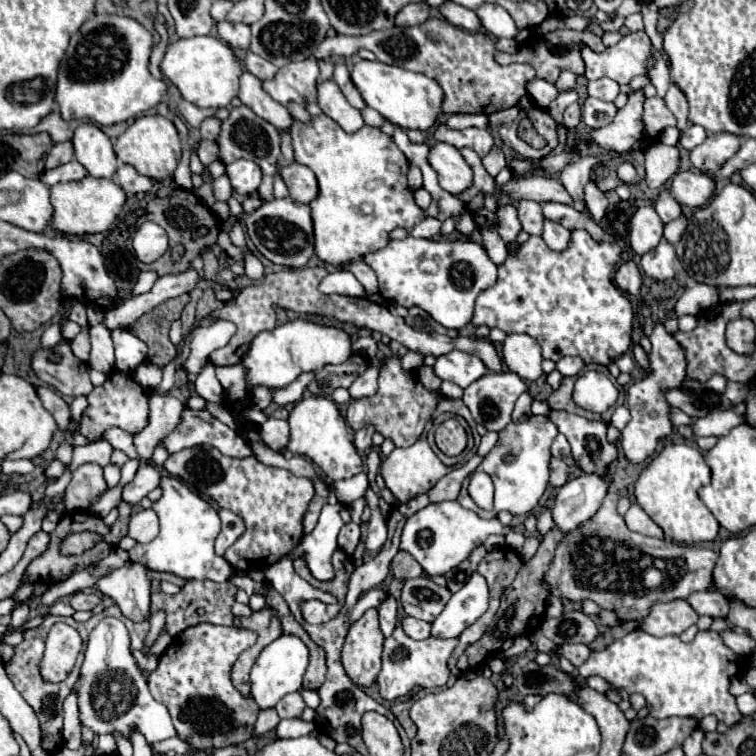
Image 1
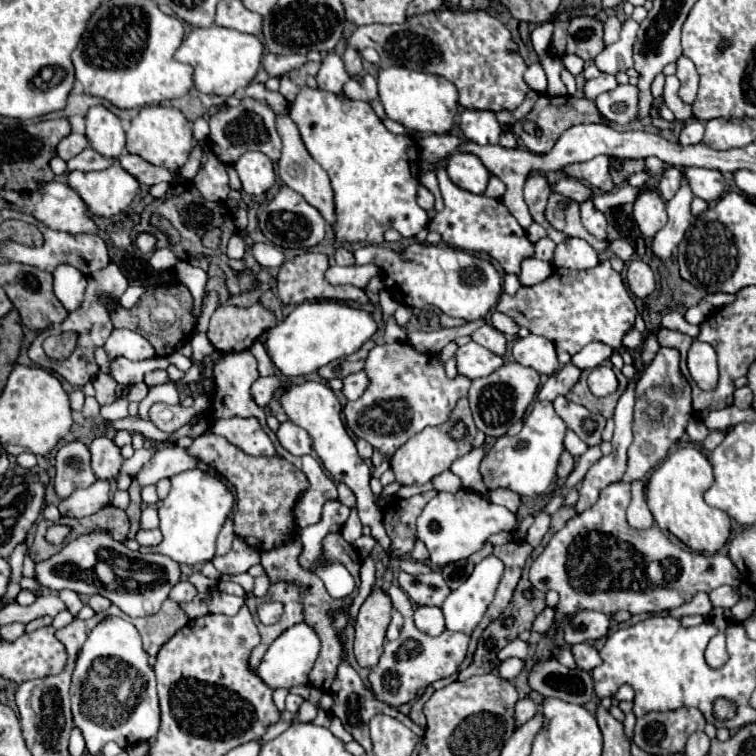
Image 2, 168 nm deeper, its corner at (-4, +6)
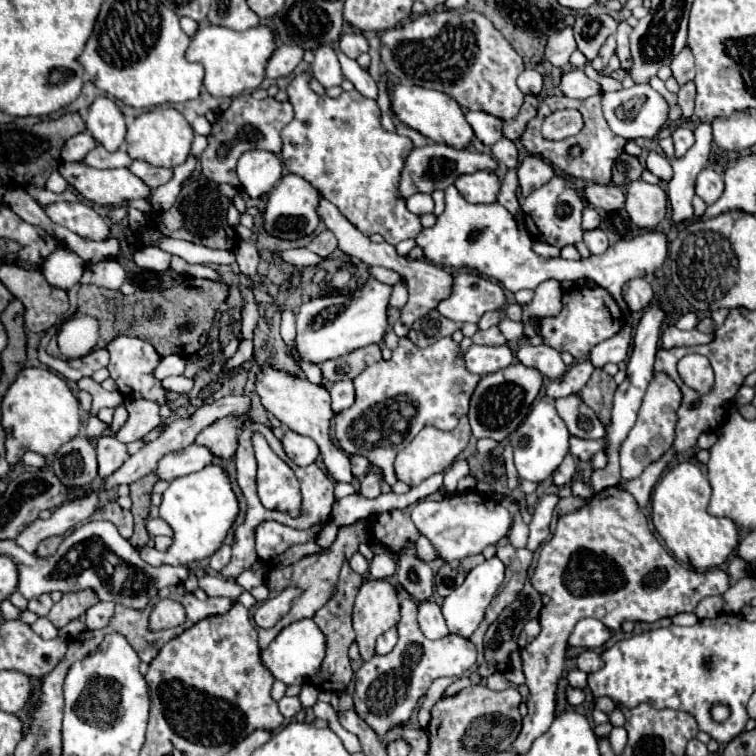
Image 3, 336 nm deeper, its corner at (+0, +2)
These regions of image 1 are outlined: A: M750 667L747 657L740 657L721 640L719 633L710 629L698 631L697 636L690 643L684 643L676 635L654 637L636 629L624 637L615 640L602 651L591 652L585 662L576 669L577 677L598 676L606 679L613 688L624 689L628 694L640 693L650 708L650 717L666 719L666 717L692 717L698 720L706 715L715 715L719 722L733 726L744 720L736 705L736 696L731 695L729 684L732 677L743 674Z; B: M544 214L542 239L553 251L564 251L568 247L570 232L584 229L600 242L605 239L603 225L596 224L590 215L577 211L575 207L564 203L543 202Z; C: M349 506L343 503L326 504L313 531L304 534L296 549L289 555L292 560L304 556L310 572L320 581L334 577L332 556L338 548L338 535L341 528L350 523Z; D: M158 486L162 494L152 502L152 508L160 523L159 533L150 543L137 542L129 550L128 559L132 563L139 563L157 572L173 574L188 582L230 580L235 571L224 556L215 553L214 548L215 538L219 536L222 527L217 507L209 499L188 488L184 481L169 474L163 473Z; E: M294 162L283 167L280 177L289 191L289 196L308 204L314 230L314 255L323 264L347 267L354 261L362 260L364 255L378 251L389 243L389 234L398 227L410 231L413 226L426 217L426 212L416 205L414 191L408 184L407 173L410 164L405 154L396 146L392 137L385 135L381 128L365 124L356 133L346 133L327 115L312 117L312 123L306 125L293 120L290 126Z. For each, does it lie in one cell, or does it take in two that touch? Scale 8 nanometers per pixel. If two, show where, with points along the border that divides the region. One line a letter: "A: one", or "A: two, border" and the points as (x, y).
A: one
B: two, border (544, 218), (558, 221), (570, 231)
C: one
D: one
E: two, border (294, 162), (304, 164), (316, 178), (317, 191), (308, 204)

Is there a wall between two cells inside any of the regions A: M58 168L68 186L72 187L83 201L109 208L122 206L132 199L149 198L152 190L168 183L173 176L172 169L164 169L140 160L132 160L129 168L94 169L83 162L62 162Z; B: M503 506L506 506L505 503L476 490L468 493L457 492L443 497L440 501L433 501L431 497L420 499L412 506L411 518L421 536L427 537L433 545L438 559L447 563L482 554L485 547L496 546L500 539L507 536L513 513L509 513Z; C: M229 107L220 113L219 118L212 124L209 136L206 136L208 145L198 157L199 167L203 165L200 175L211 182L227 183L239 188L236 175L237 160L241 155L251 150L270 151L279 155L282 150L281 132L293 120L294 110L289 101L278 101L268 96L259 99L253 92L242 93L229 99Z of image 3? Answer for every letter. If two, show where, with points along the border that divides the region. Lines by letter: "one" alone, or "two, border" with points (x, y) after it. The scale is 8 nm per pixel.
A: two, border (127, 168), (139, 178), (151, 190)
B: one
C: one

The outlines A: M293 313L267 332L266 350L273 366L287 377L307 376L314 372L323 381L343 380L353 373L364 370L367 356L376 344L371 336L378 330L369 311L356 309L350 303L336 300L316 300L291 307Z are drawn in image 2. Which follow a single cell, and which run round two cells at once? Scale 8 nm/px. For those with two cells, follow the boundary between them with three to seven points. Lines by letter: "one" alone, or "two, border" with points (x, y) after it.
A: two, border (370, 340), (368, 339), (350, 355), (335, 358), (317, 370)

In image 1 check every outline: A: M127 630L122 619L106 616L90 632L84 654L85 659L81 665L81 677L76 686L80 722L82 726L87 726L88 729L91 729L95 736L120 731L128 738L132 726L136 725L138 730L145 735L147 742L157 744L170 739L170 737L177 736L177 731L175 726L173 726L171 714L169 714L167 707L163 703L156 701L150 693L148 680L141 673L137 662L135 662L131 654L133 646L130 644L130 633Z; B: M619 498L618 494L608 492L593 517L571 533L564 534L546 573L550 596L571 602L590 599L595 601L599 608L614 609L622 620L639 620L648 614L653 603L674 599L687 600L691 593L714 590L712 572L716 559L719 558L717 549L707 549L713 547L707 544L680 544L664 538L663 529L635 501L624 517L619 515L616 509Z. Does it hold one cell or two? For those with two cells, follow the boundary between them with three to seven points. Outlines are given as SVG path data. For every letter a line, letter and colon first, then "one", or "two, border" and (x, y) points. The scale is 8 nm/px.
A: one
B: two, border (624, 517), (624, 523), (634, 532), (664, 538)

